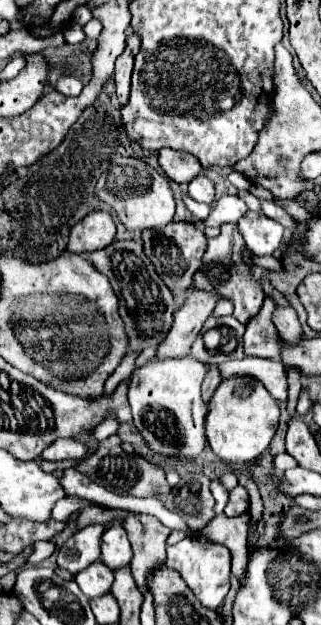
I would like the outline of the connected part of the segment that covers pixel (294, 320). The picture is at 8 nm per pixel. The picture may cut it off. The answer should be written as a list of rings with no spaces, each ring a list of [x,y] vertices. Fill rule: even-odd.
[[[278,308],[272,316],[274,326],[278,328],[280,336],[286,338],[286,346],[294,346],[302,340],[302,326],[298,322],[298,316],[292,308]]]

